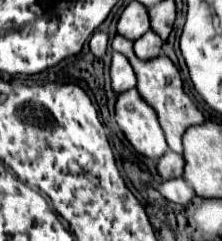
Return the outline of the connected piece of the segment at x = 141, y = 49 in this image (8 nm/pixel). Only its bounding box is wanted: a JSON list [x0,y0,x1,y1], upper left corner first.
[135,32,163,60]

